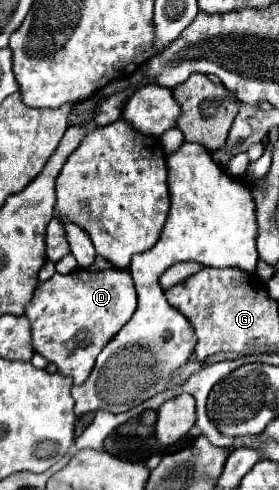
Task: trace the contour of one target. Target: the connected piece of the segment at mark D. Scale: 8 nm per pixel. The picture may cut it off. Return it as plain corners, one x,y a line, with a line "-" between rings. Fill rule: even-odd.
75,269
69,275
55,273
49,281
41,283
35,289
35,295
31,303
25,309
27,319
31,321
31,337
33,337
33,349
43,355
49,363
55,363
59,367
61,375
73,377
75,385
85,383
89,377
95,359
99,351
119,333
119,329
131,319
131,315
137,309
137,293
131,281
129,271
123,269
105,269
89,273
87,269

